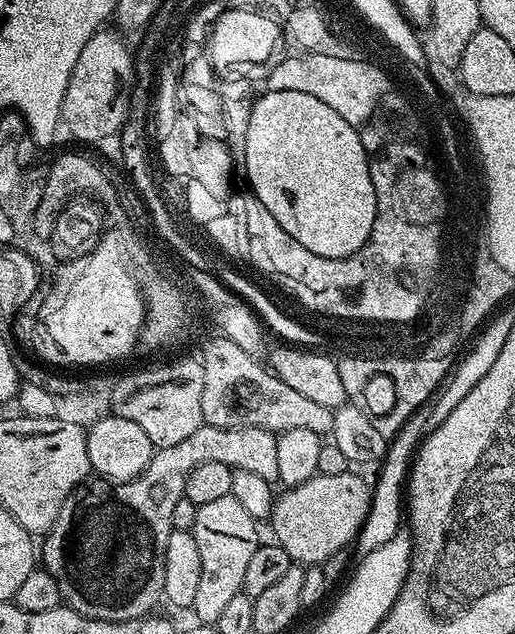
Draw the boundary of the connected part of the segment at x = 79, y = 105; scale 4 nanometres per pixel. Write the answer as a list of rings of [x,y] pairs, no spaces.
[[[103,27],[100,28],[99,32],[94,33],[92,35],[92,37],[89,39],[89,43],[85,43],[85,47],[81,47],[81,55],[77,55],[77,64],[73,66],[73,75],[69,75],[69,87],[65,87],[65,99],[63,100],[63,116],[61,118],[62,124],[65,126],[65,129],[68,129],[69,132],[72,133],[73,136],[76,137],[77,140],[79,141],[103,141],[106,142],[108,139],[111,138],[107,138],[106,137],[111,137],[116,134],[118,134],[120,132],[120,130],[122,130],[123,124],[125,123],[125,119],[127,118],[127,108],[129,107],[129,103],[131,102],[131,87],[132,85],[135,84],[135,59],[133,56],[133,49],[132,46],[127,46],[125,42],[122,41],[121,38],[119,37],[114,37],[113,34],[110,33],[109,30],[107,30],[107,27]]]

